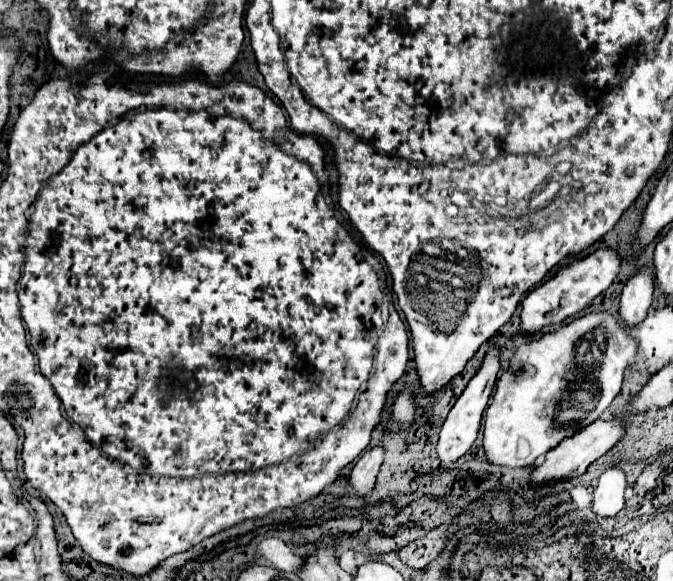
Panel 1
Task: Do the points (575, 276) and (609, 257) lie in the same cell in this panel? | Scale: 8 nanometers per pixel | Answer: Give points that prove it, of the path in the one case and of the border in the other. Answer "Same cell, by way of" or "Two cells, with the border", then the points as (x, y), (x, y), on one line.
Same cell, by way of (599, 269)

